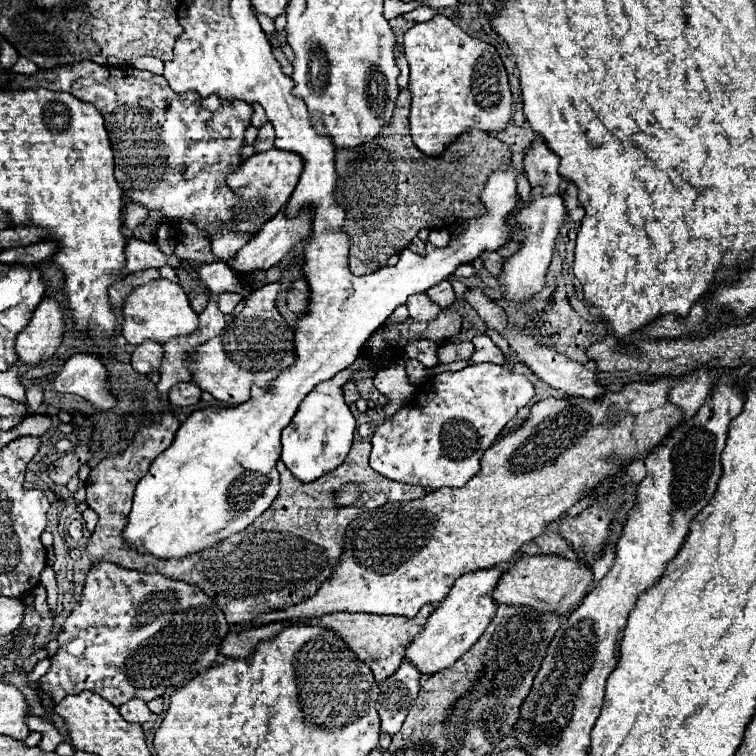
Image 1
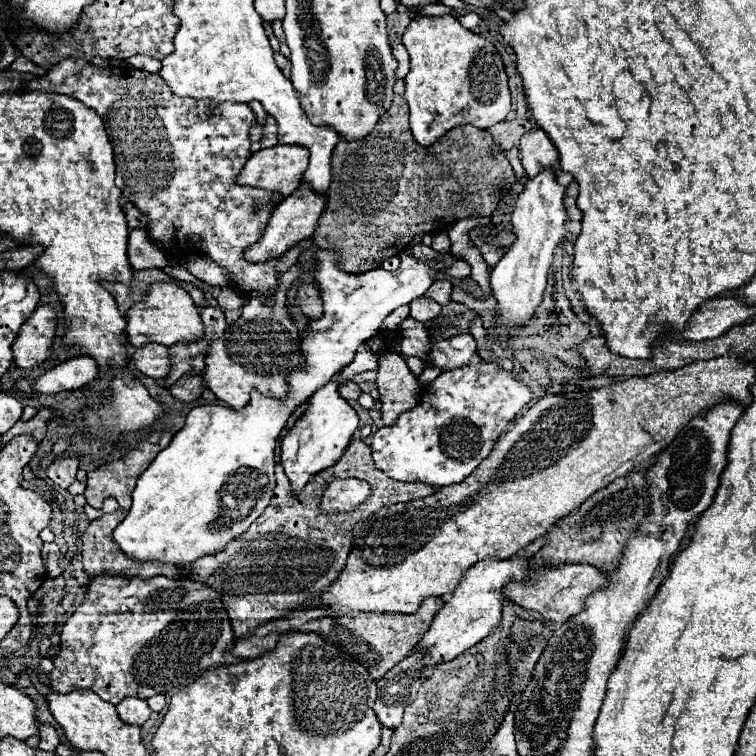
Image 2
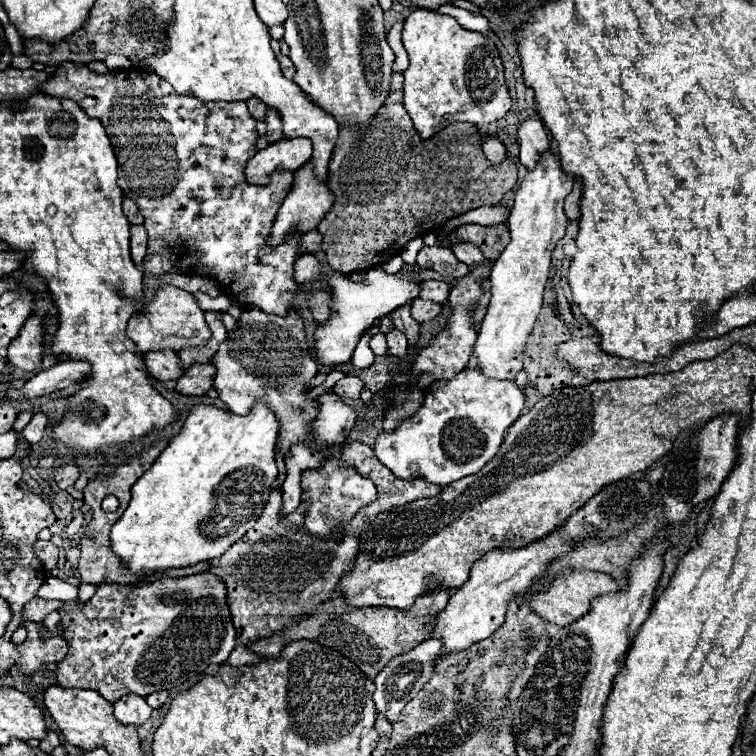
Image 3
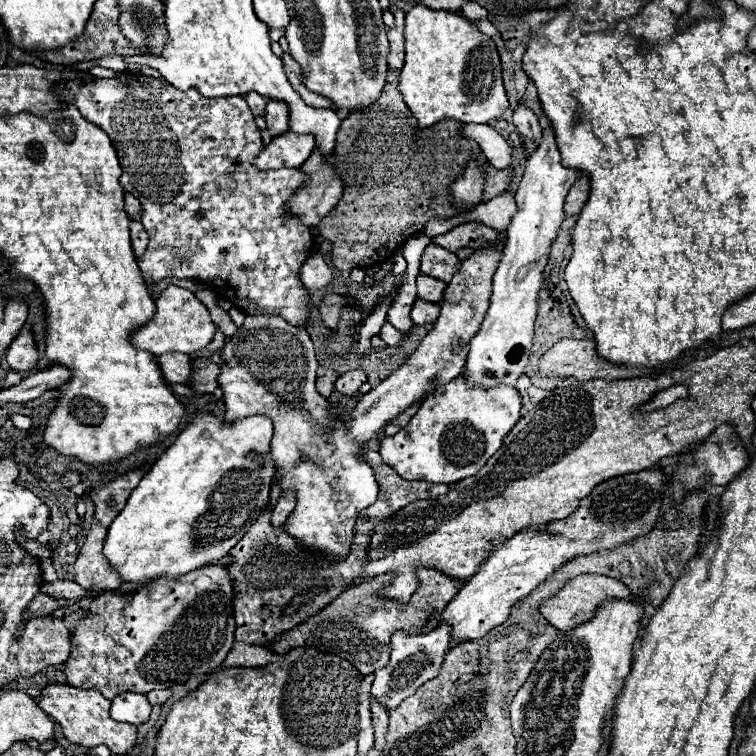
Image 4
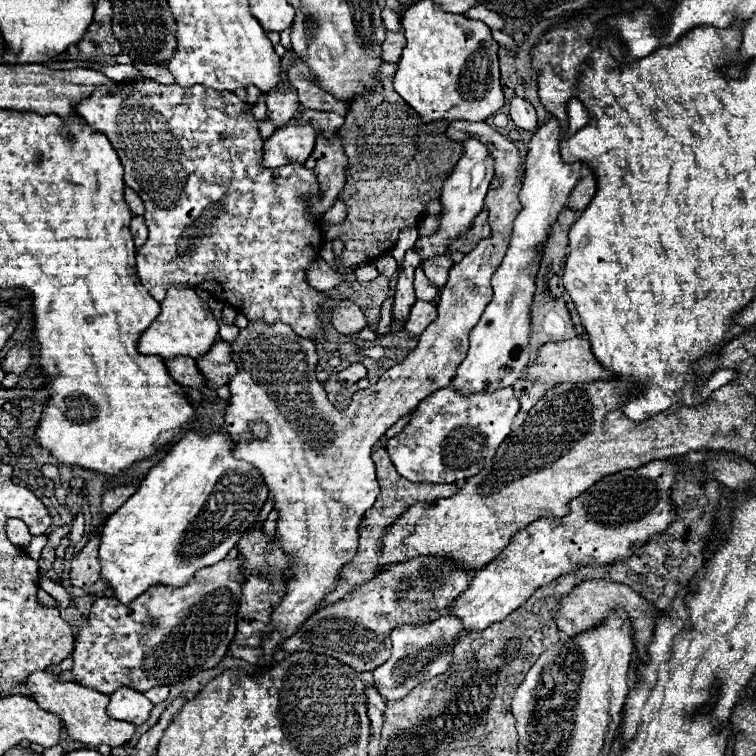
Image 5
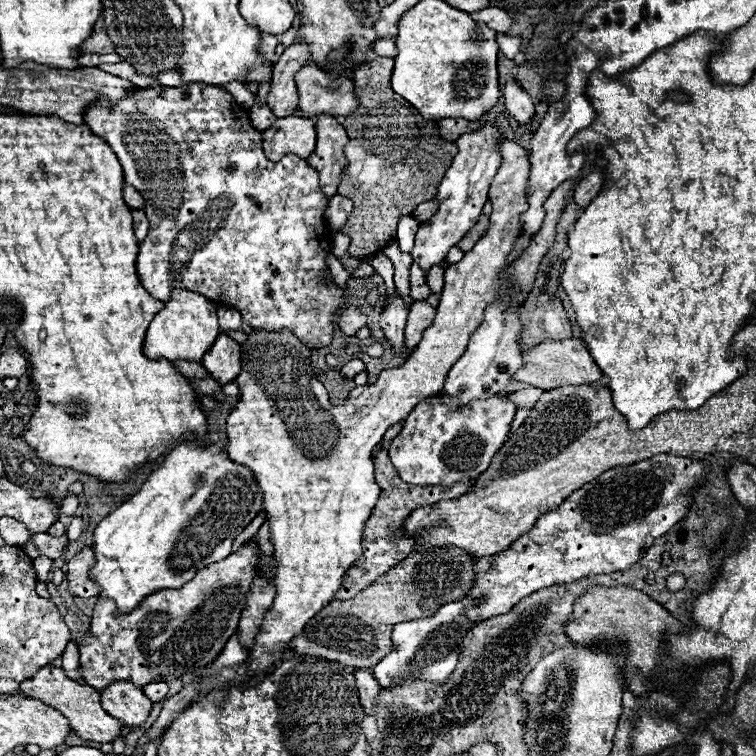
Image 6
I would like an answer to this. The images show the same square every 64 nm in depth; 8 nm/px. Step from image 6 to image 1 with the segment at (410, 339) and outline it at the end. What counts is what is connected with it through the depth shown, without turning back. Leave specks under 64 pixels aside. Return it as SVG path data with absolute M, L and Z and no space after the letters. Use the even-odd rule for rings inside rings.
M426 294L412 296L412 300L408 300L406 306L408 306L410 318L414 318L418 322L430 322L442 312L442 308L438 304L434 304Z

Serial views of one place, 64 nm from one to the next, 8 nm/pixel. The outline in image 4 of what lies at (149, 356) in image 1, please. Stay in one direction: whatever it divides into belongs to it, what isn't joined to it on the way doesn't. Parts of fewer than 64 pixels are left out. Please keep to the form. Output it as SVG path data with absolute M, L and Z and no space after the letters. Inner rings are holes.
M156 356L162 374L172 384L188 384L192 378L192 360L188 356Z

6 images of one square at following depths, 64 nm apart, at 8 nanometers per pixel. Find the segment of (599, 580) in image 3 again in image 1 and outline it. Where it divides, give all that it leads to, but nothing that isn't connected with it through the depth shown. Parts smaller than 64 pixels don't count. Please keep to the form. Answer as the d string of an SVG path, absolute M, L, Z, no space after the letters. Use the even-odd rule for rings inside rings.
M522 556L500 578L492 598L500 604L520 604L542 612L556 612L566 616L580 606L584 596L592 590L594 574L590 568L580 566L576 560L560 560L560 556Z

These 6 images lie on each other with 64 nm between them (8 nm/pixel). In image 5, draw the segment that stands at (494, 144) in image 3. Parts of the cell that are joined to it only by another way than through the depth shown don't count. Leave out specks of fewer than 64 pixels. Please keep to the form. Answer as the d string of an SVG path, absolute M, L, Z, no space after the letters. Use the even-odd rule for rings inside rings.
M452 120L448 122L448 138L450 140L466 140L468 136L476 136L480 142L486 142L492 156L496 158L496 180L500 186L490 188L484 206L488 208L488 222L492 226L492 236L484 238L476 244L472 252L468 252L458 264L454 264L448 272L448 282L440 292L438 302L438 318L424 330L424 334L418 340L416 350L412 350L402 364L396 364L382 372L380 380L372 384L366 390L358 390L346 410L336 410L328 398L320 382L316 380L316 346L302 336L296 336L292 328L286 324L248 324L244 330L240 330L240 336L232 342L232 358L238 366L238 374L230 378L230 406L226 412L226 430L232 440L236 440L232 454L238 460L250 462L254 468L260 470L264 484L268 488L268 494L274 498L274 510L278 512L276 522L276 540L284 554L290 558L288 570L292 576L284 582L286 592L282 596L282 602L276 606L276 610L270 616L272 632L268 632L262 638L262 658L260 666L274 664L272 656L280 648L284 640L288 640L294 632L298 632L300 624L308 620L316 610L324 596L328 596L338 582L340 568L344 568L358 552L358 524L364 518L364 512L370 510L380 494L380 486L374 476L374 462L370 458L372 446L386 434L386 430L398 422L402 416L410 414L420 400L434 394L440 388L446 388L452 380L452 372L456 372L456 364L466 356L468 350L468 336L472 328L478 324L484 308L492 300L492 286L490 278L498 270L510 238L512 238L512 224L522 210L520 204L520 188L524 178L524 164L520 158L518 148L514 142L504 138L500 132L496 132L486 122L466 122L466 120ZM252 422L264 422L268 424L266 438L258 440L250 424Z

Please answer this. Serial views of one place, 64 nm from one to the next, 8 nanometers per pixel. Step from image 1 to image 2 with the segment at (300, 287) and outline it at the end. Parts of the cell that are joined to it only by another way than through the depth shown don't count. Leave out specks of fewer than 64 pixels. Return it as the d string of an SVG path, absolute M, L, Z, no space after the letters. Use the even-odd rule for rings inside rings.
M306 284L302 288L304 292L298 292L296 294L296 304L300 306L300 310L308 316L308 318L322 318L324 314L324 308L322 308L322 296L320 296L320 290L312 284Z

